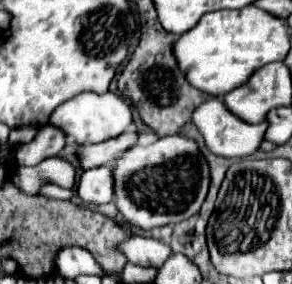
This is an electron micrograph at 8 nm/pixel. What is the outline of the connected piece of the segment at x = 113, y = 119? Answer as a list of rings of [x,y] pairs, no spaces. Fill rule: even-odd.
[[[83,92],[79,96],[71,98],[69,102],[65,102],[63,106],[59,106],[51,116],[51,124],[59,126],[77,144],[105,142],[109,138],[117,138],[133,124],[133,110],[131,110],[131,104],[125,98],[121,98],[119,94]]]

